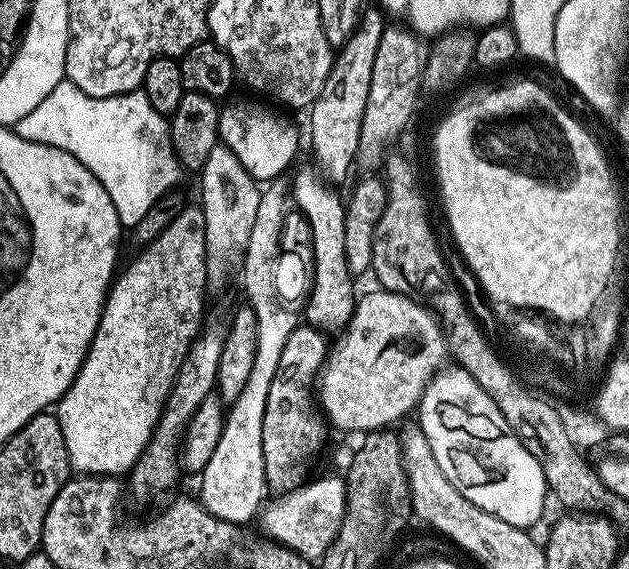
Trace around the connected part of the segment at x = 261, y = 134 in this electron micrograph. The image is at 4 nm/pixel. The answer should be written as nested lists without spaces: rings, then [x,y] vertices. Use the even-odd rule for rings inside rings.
[[[229,103],[224,104],[219,117],[219,139],[226,147],[239,157],[243,169],[251,173],[258,181],[273,181],[285,170],[290,170],[289,162],[297,155],[297,146],[303,143],[303,135],[289,119],[276,115],[272,106],[261,103]],[[269,106],[269,107],[264,107]],[[265,179],[265,180],[264,180]]]

